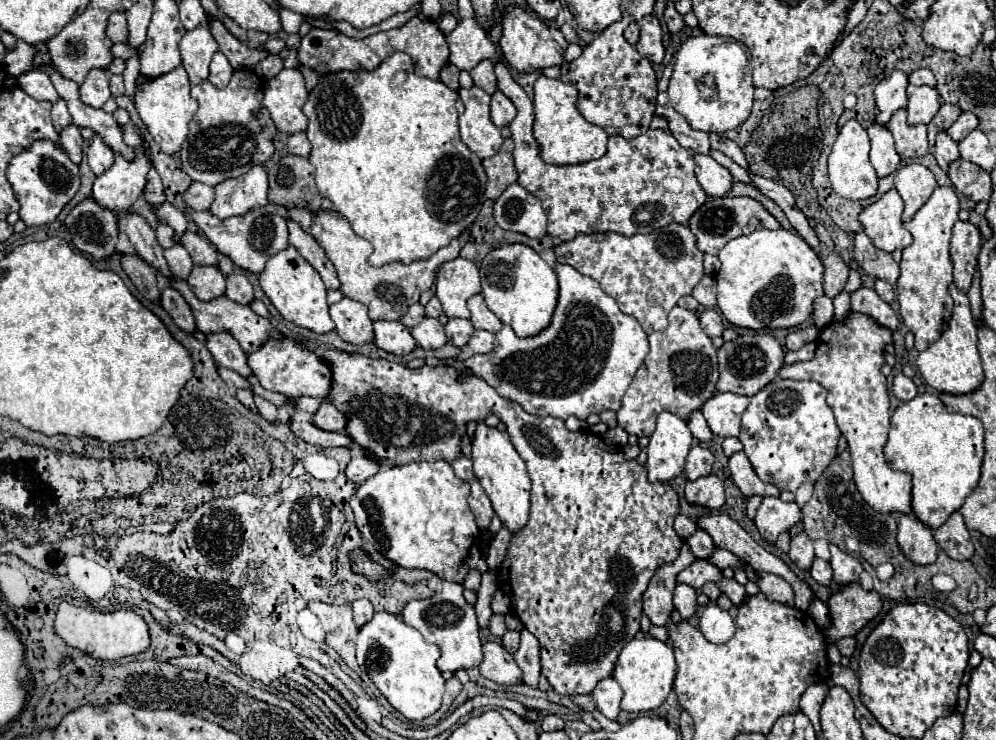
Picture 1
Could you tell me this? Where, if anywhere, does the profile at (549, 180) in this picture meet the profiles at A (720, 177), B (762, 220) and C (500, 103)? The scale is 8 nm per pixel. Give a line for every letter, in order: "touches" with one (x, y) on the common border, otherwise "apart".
A: touches (696, 175)
B: touches (695, 211)
C: touches (512, 102)

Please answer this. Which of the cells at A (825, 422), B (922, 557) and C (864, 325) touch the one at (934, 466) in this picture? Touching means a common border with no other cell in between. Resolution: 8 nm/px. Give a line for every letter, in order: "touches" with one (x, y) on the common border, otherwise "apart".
A: apart
B: touches (922, 522)
C: touches (894, 469)

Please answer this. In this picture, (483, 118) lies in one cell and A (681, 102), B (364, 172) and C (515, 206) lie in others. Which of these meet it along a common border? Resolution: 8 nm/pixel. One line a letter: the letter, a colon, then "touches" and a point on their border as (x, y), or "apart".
A: apart
B: touches (459, 128)
C: apart

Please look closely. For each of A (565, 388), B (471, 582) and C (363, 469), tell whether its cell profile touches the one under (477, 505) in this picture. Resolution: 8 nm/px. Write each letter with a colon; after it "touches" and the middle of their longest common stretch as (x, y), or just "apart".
A: apart
B: apart
C: apart

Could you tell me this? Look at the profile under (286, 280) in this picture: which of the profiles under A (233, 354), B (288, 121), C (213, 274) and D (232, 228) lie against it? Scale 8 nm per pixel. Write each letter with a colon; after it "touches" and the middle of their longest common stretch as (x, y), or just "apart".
A: apart
B: apart
C: apart
D: touches (270, 257)

